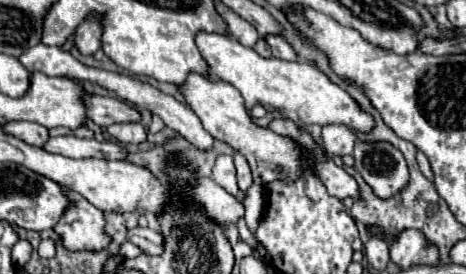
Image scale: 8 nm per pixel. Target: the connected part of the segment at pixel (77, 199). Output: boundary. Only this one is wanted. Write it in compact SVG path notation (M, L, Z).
M66 190L66 196L74 202L54 226L56 234L62 240L62 246L70 252L100 252L106 250L112 242L108 232L104 230L106 218L104 212L92 206L78 192Z

